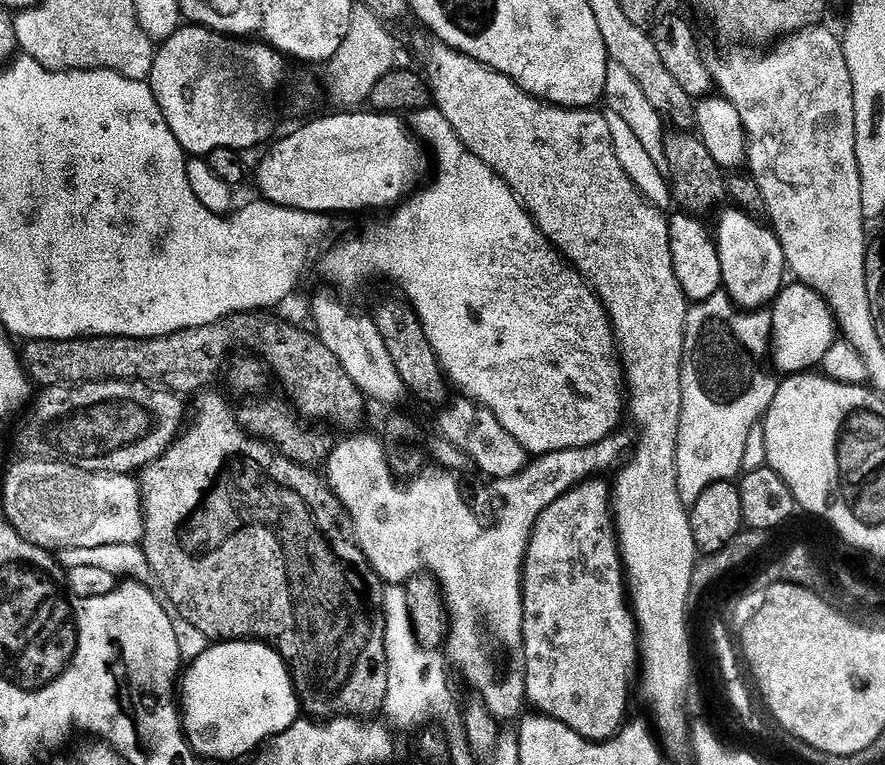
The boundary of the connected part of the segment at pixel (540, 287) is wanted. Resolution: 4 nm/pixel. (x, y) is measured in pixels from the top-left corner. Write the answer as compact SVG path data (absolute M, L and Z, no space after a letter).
M436 106L423 108L411 113L410 127L413 133L430 149L430 156L434 161L432 185L429 188L421 187L413 192L391 213L393 216L389 220L380 220L377 224L370 225L357 240L348 240L345 244L338 245L328 256L328 264L332 267L333 274L348 284L360 284L363 280L374 279L375 276L381 276L382 279L397 284L405 292L401 293L411 304L412 309L416 312L416 317L422 322L422 326L426 330L426 338L430 342L434 354L440 360L440 367L443 368L445 376L455 387L457 384L464 391L461 393L467 399L475 400L477 404L489 408L494 414L494 418L498 418L498 422L502 422L502 426L506 430L510 430L510 434L514 434L514 438L518 438L518 442L530 454L561 452L571 448L585 448L591 444L602 442L621 427L620 419L625 419L626 381L616 334L612 331L612 319L608 317L608 311L604 308L600 297L593 292L592 285L545 238L532 215L520 203L520 199L509 188L506 181L501 176L497 176L494 169L486 166L486 162L479 160L464 145L454 130L454 126L446 118L446 114L440 112Z

